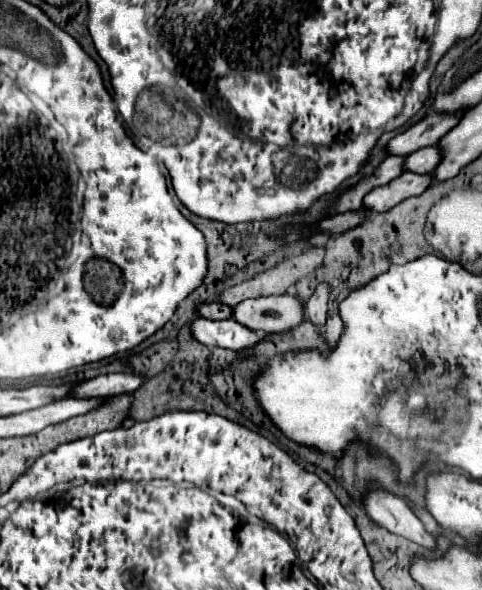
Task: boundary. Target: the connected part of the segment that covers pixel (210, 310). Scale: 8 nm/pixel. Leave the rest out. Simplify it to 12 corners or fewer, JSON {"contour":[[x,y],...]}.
{"contour":[[203,302],[197,306],[199,318],[225,320],[231,308],[221,302]]}

